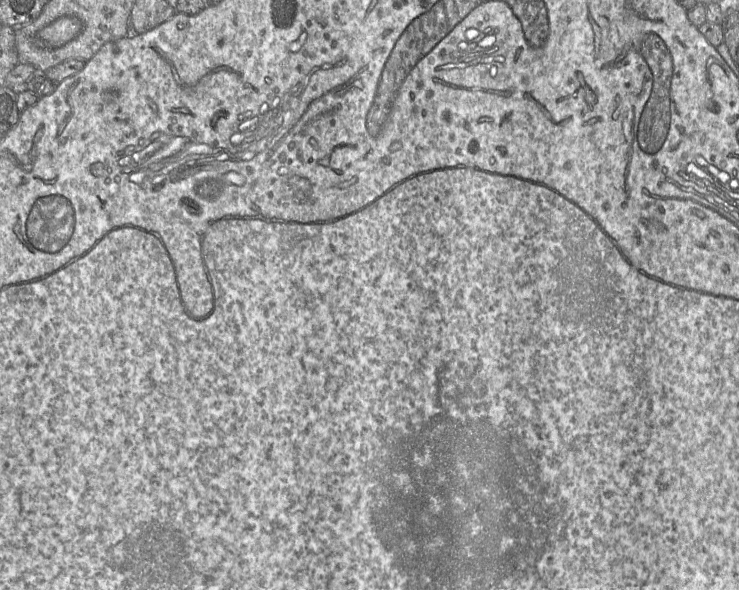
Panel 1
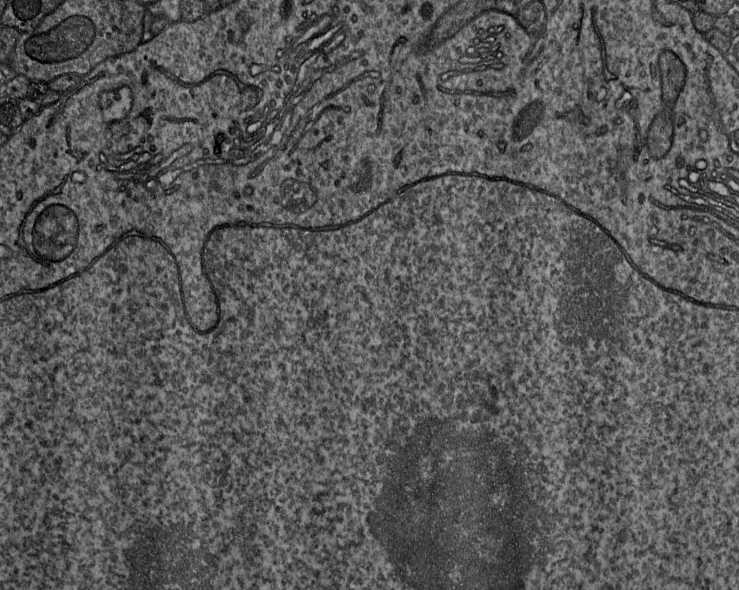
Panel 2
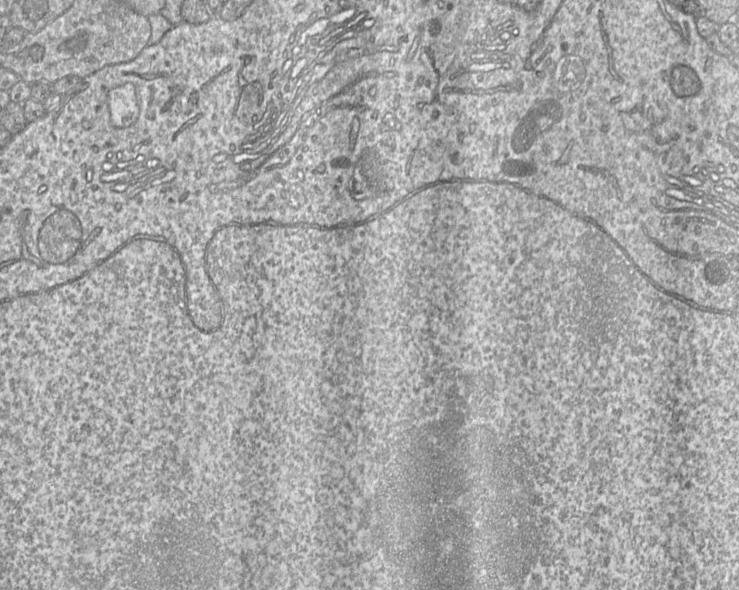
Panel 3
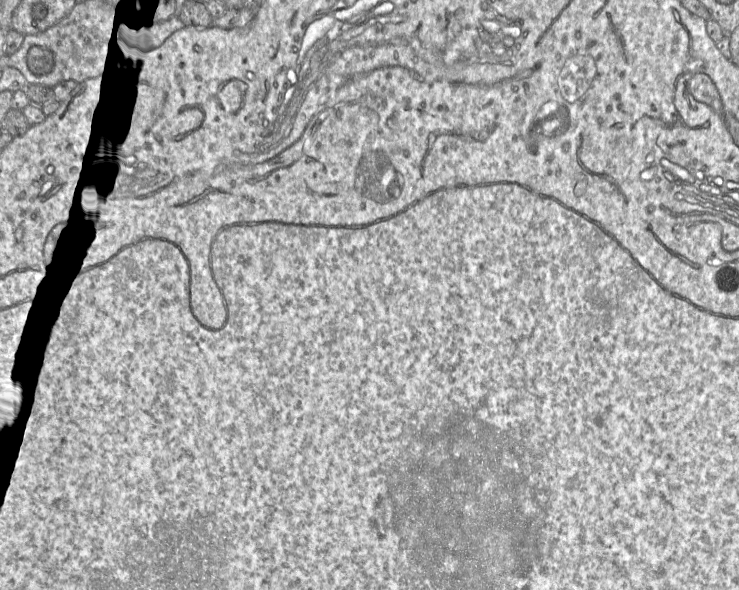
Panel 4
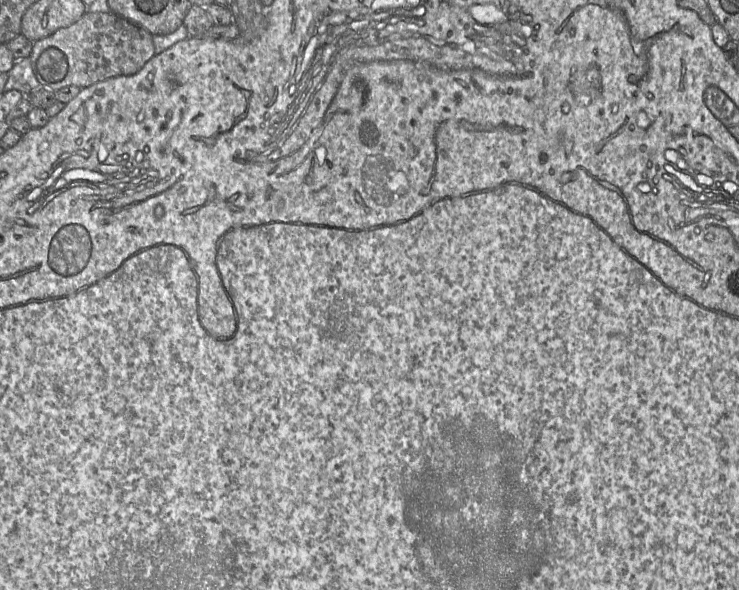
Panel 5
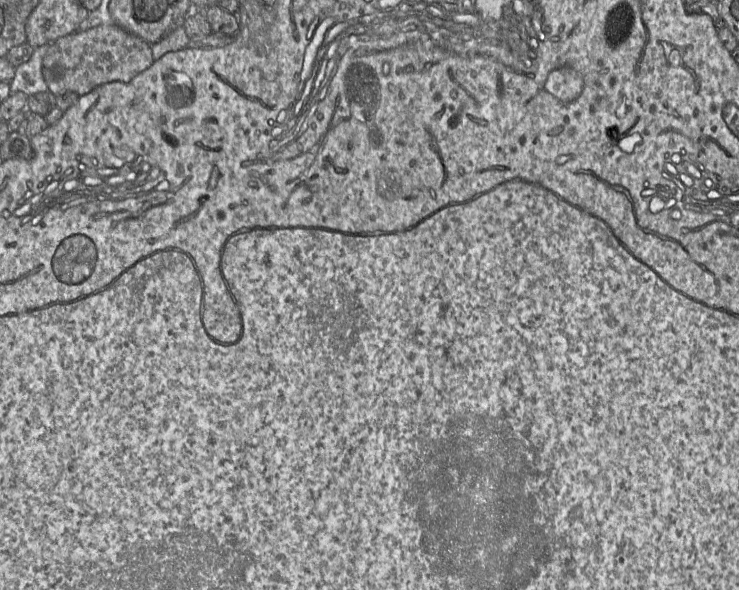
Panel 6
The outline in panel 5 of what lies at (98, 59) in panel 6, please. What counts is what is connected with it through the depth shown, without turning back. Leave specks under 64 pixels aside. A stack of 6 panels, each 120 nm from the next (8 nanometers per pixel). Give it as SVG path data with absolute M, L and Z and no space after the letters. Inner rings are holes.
M90 12L74 24L33 42L29 56L39 83L57 91L66 86L86 88L108 78L133 75L155 55L153 35L141 26L108 12Z

